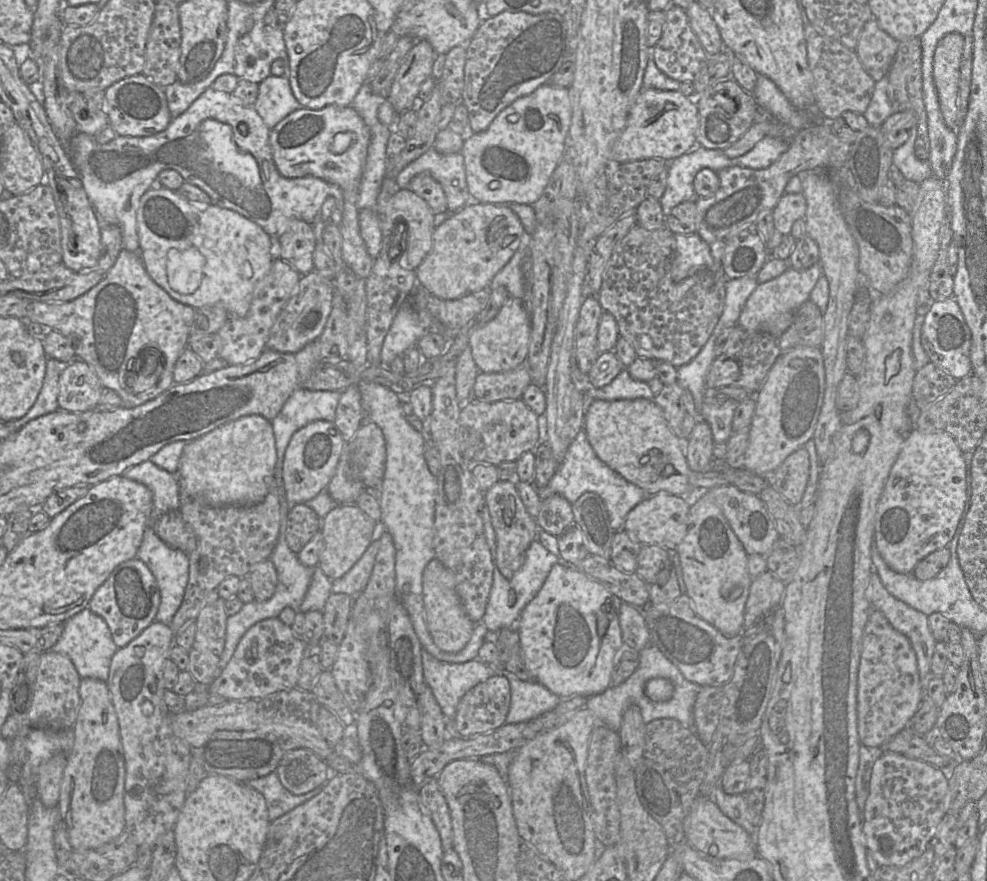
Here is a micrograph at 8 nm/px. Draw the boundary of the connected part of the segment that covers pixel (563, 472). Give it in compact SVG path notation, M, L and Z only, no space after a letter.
M582 428L569 445L562 463L549 483L537 489L537 494L541 500L558 494L573 504L585 492L594 492L602 498L609 514L611 527L615 531L623 529L628 513L648 496L642 488L624 479L598 458Z

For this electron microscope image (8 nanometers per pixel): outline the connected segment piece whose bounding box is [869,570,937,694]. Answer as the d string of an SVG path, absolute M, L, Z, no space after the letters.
M874 570L870 577L869 600L871 602L872 609L881 611L891 626L909 639L916 654L922 690L926 694L928 681L932 677L931 662L934 655L935 645L937 643L930 630L928 617L922 612L910 607L892 596L886 590L879 575Z

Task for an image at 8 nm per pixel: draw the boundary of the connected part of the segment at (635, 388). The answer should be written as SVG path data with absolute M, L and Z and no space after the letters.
M623 369L608 385L602 388L591 386L584 391L583 413L585 415L595 400L614 401L636 398L653 400L654 396L647 382L634 380L628 370Z

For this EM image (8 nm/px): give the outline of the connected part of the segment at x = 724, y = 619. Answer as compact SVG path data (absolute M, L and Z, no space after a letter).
M709 490L699 493L690 506L687 532L675 551L680 559L686 595L697 615L726 637L741 635L752 580L747 570L748 555Z

